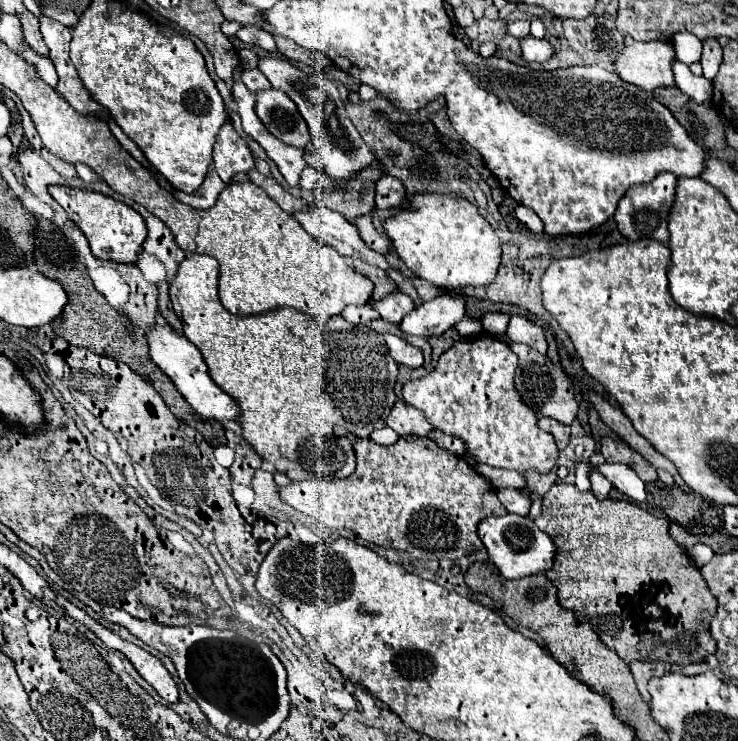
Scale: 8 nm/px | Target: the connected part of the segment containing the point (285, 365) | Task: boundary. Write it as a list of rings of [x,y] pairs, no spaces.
[[[192,254],[178,268],[178,274],[170,284],[170,298],[174,312],[184,324],[184,336],[202,352],[210,376],[240,404],[242,416],[238,422],[244,440],[248,440],[264,460],[290,480],[336,480],[350,476],[356,466],[352,442],[343,436],[344,429],[336,424],[346,424],[352,418],[358,418],[360,422],[374,422],[374,430],[384,428],[386,416],[396,402],[394,382],[398,364],[388,354],[384,338],[368,326],[348,324],[342,316],[332,316],[326,324],[320,324],[314,316],[296,308],[276,308],[266,314],[234,316],[220,304],[216,280],[218,260],[204,254]]]

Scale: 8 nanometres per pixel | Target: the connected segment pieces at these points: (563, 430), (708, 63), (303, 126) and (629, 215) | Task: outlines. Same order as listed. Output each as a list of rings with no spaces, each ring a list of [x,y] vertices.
[[[540,418],[538,420],[538,426],[550,434],[554,434],[554,440],[556,440],[556,446],[560,450],[564,450],[568,446],[568,440],[570,440],[570,426],[554,420],[554,418]]]
[[[706,38],[702,40],[702,58],[700,58],[700,64],[704,68],[704,78],[712,80],[714,74],[718,72],[718,66],[722,62],[722,46],[718,44],[716,38]]]
[[[270,88],[256,94],[256,114],[278,140],[296,148],[306,148],[310,144],[308,124],[298,112],[294,100],[282,90]]]
[[[660,172],[650,184],[630,188],[630,192],[626,192],[626,196],[622,196],[622,200],[618,202],[618,208],[614,212],[614,220],[618,224],[620,234],[632,242],[640,240],[640,238],[654,238],[654,240],[666,244],[670,240],[668,216],[674,206],[676,184],[678,184],[678,178],[674,174]]]

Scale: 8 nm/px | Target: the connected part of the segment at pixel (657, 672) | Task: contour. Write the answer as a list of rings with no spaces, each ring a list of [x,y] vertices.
[[[630,662],[630,670],[634,674],[634,680],[636,680],[636,686],[644,698],[644,702],[650,702],[650,694],[646,690],[646,684],[652,676],[662,676],[664,674],[664,664],[662,662]]]

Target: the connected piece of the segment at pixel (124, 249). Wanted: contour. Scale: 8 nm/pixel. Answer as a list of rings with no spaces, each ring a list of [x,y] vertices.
[[[54,186],[54,188],[50,188],[50,194],[66,210],[70,220],[74,220],[76,226],[84,232],[84,236],[90,242],[92,254],[96,258],[112,260],[112,262],[120,262],[120,264],[138,262],[138,254],[142,252],[148,230],[146,230],[144,218],[136,210],[132,210],[130,206],[116,202],[114,198],[108,198],[104,194],[86,192],[86,190],[78,190],[78,188]]]

